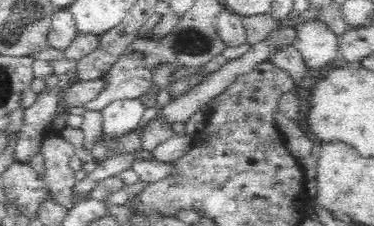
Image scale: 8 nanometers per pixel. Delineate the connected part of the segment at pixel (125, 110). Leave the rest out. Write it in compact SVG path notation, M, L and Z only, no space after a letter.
M122 99L102 109L104 135L122 137L140 126L145 106L140 99Z

